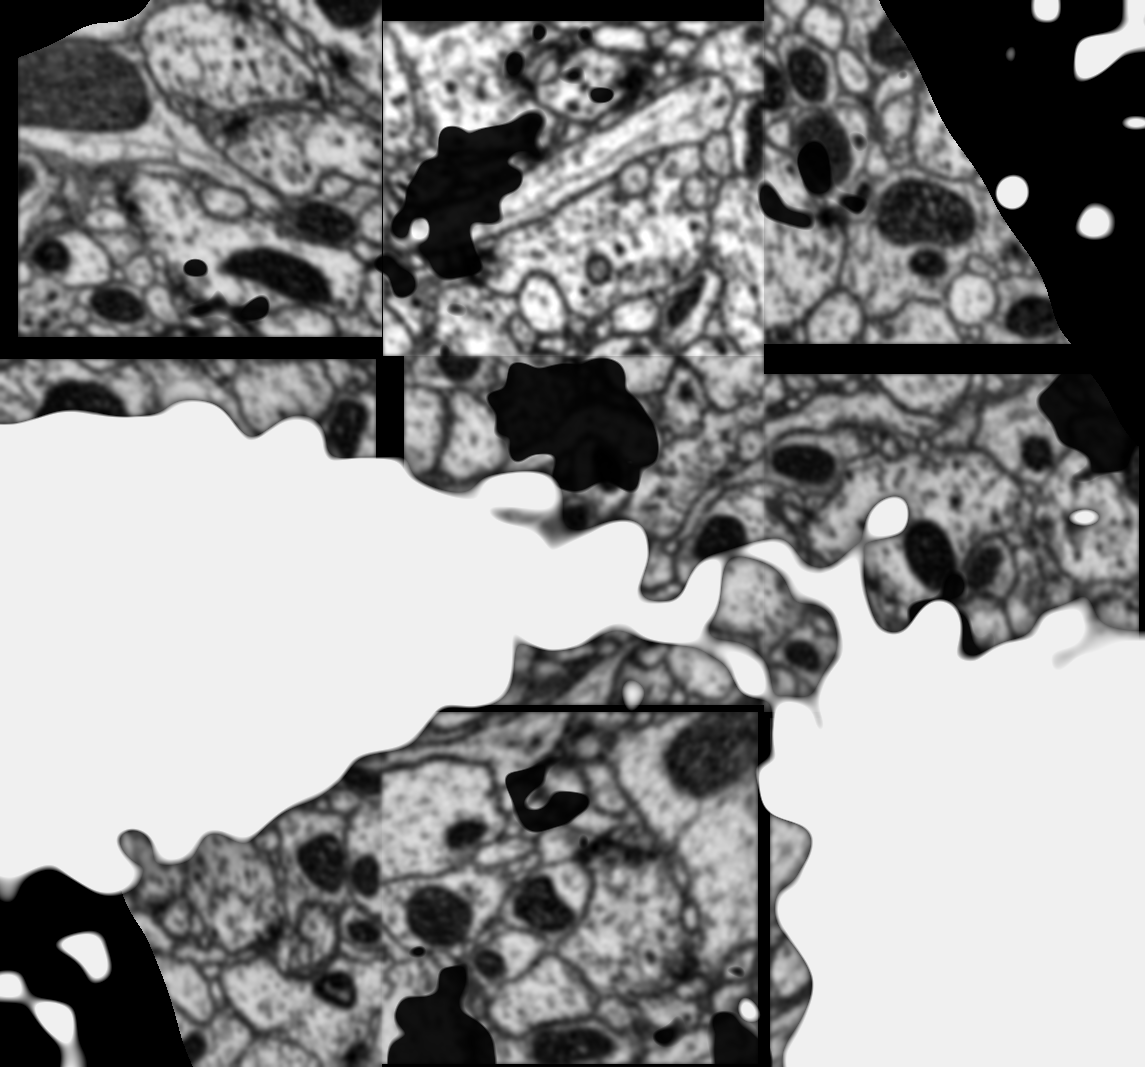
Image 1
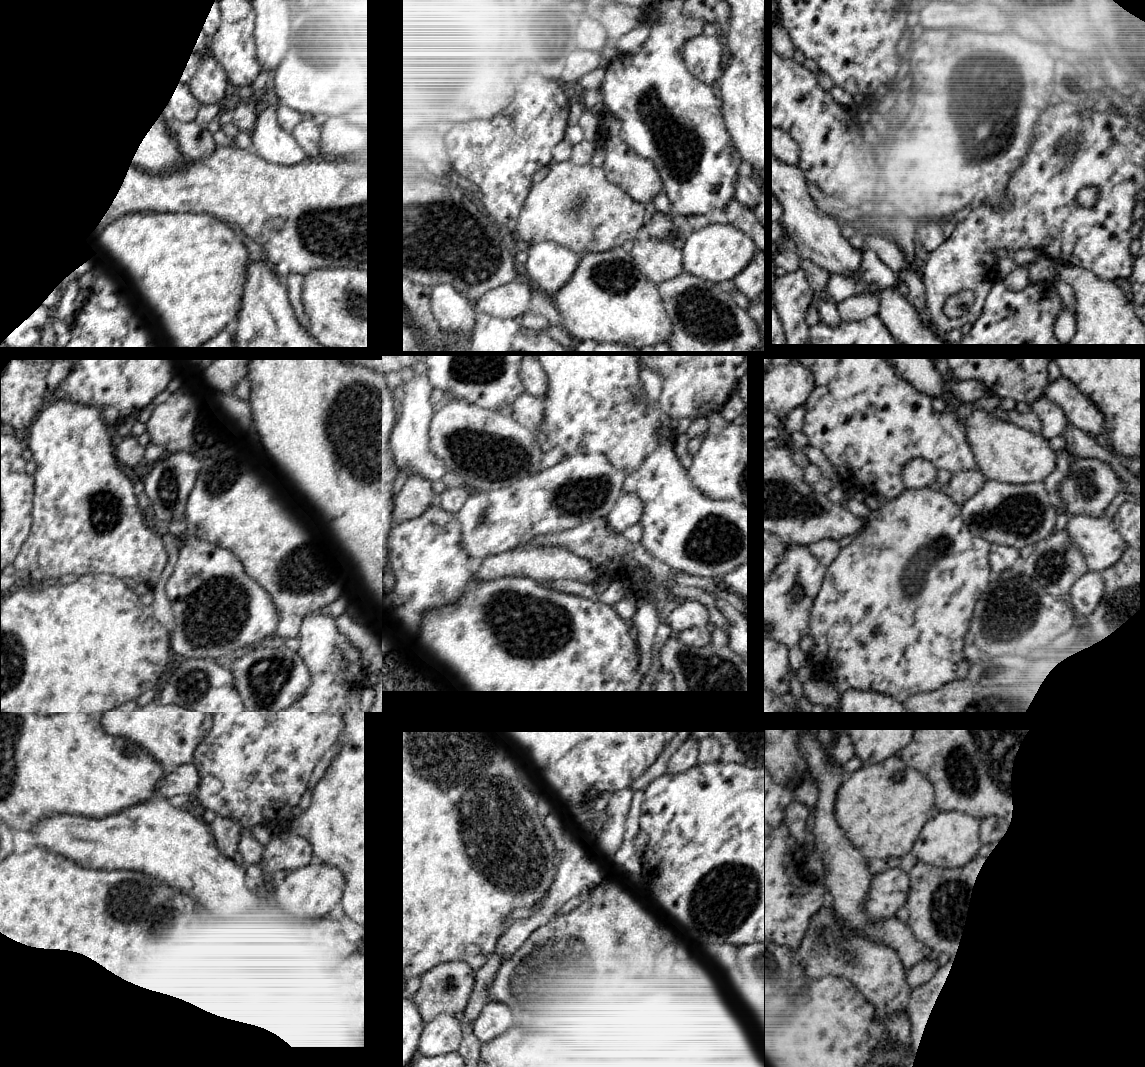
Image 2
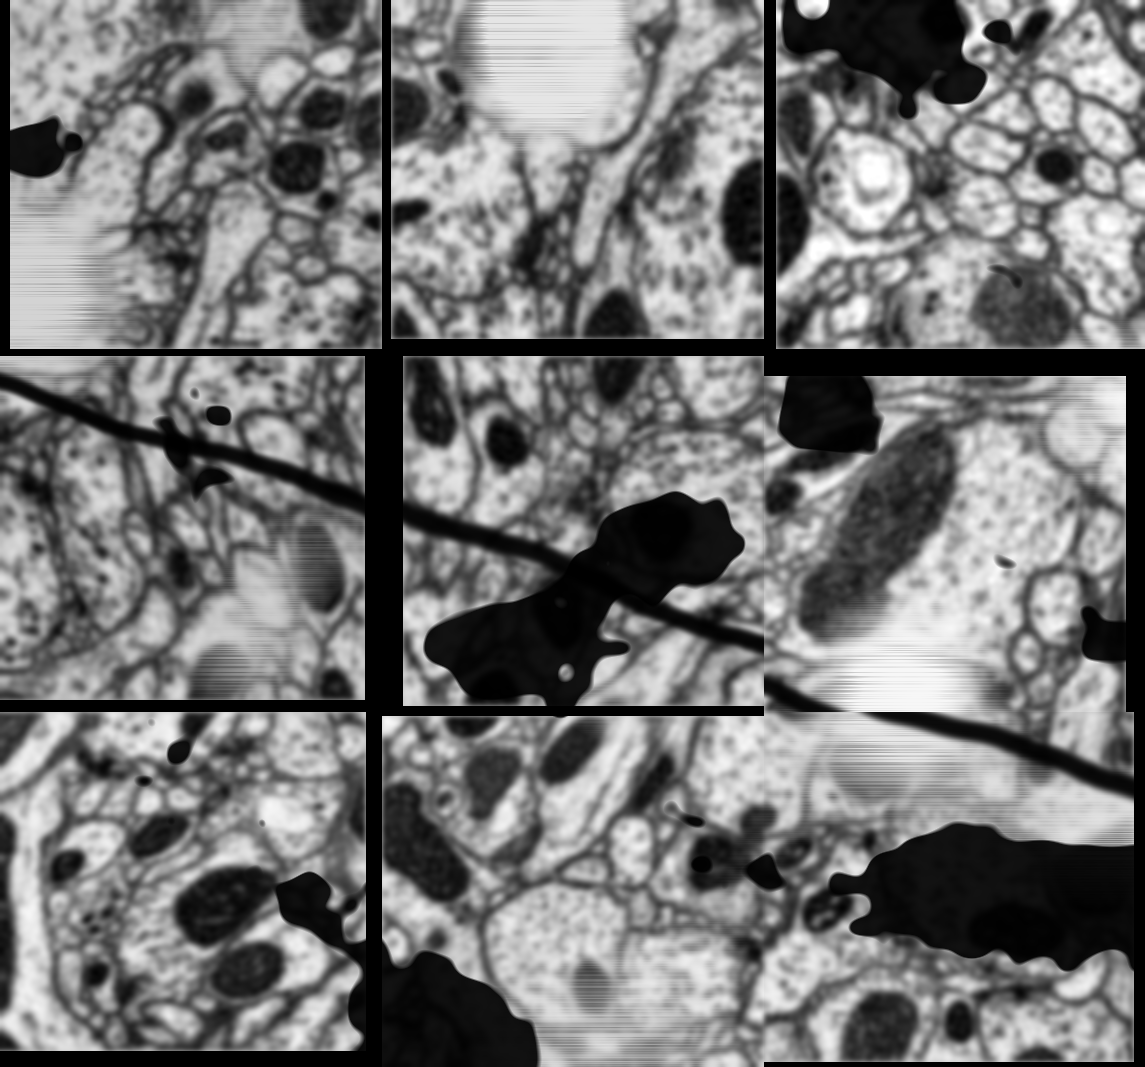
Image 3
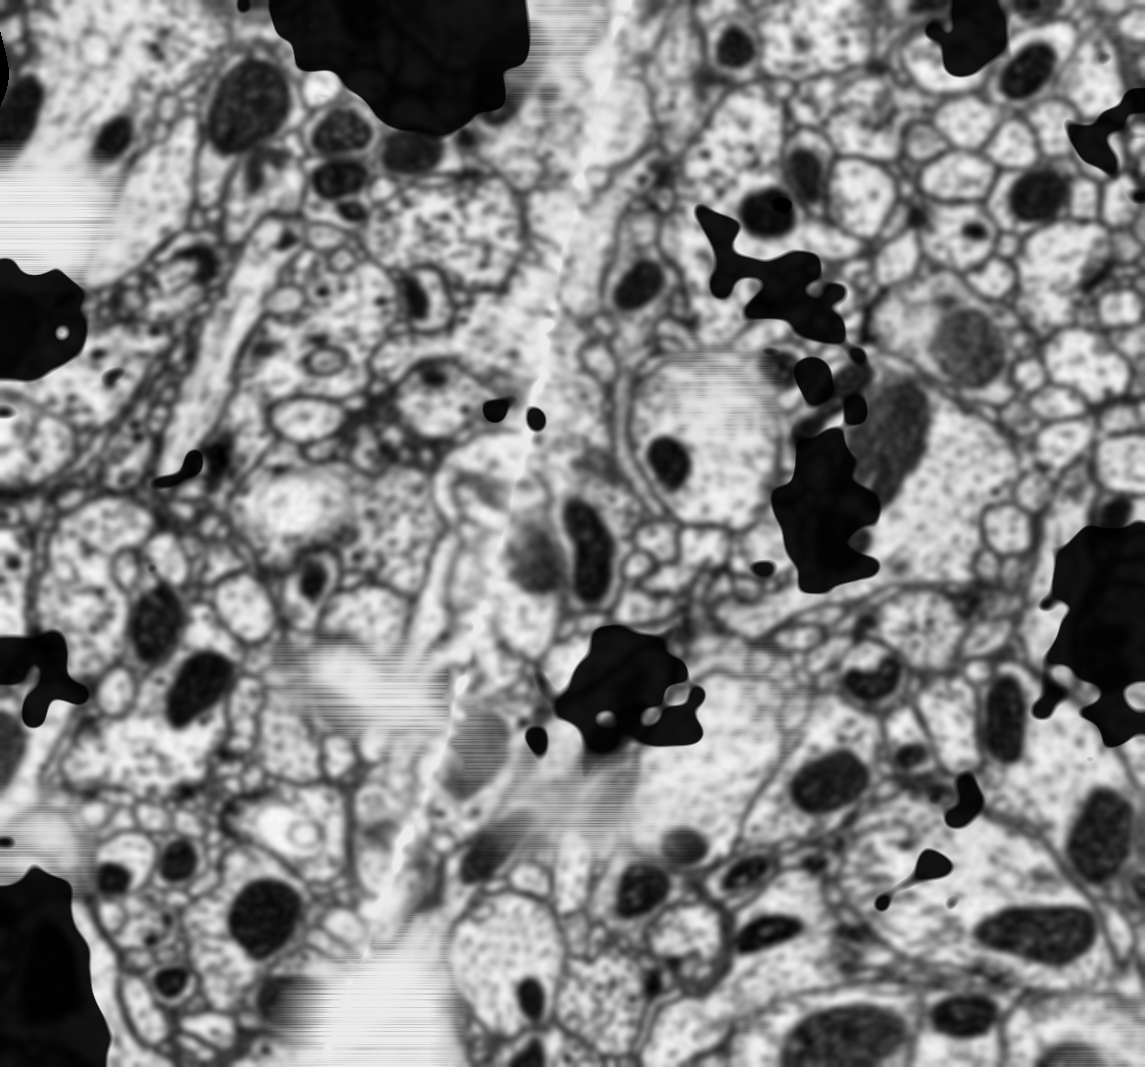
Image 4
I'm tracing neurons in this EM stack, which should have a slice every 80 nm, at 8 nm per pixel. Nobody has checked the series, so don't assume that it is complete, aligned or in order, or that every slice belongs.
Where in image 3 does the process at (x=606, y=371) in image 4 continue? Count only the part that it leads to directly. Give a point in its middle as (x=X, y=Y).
(x=585, y=433)

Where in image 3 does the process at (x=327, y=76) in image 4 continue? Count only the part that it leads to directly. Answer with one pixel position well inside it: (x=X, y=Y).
(x=281, y=76)

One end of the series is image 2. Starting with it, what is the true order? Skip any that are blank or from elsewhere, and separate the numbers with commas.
2, 3, 1, 4

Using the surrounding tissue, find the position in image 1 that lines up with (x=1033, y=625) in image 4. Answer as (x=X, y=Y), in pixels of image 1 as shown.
(x=702, y=1043)

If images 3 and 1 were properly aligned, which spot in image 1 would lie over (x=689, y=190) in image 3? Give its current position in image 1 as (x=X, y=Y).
(x=908, y=482)

